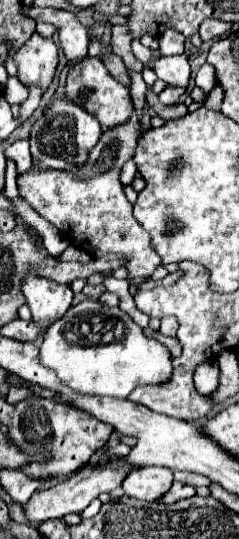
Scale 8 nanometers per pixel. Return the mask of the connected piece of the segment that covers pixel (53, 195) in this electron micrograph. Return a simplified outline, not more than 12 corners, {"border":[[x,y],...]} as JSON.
{"border":[[140,122],[106,130],[78,172],[32,166],[18,192],[92,258],[130,278],[160,258],[132,216],[122,164]]}

